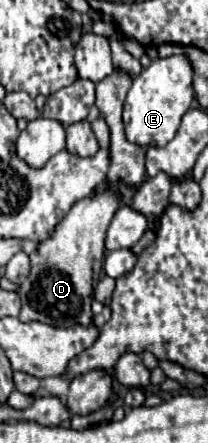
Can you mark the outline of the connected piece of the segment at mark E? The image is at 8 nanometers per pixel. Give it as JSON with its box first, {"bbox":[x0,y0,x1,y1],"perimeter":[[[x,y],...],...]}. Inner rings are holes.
{"bbox":[124,56,192,148],"perimeter":[[[186,56],[152,60],[152,64],[146,70],[142,70],[140,76],[134,78],[124,102],[124,130],[128,142],[138,144],[142,148],[168,144],[174,138],[180,120],[188,112],[192,100],[192,66],[186,60]]]}

